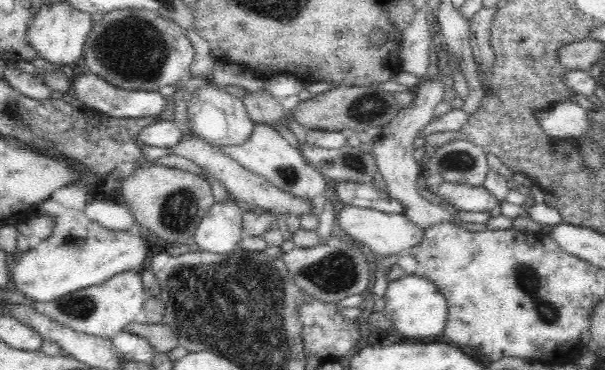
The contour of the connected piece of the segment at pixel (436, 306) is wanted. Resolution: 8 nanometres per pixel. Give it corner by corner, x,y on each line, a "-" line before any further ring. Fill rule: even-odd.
404,274
397,280
389,282
385,295
385,312
394,323
396,330
410,338
434,336
443,332
447,321
447,302
438,286
430,279
416,274

